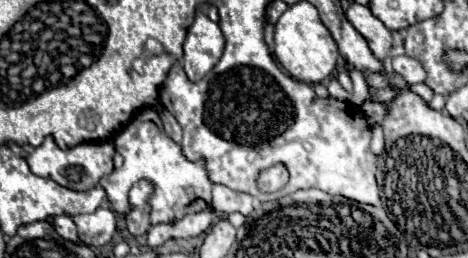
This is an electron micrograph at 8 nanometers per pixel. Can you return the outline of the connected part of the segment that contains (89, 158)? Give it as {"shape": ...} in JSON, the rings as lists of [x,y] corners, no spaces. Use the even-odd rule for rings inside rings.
{"shape":[[[46,136],[44,142],[26,156],[26,160],[28,160],[30,170],[36,176],[50,178],[50,180],[58,182],[60,186],[66,186],[72,190],[90,190],[100,182],[102,176],[106,176],[108,172],[114,170],[112,156],[114,156],[112,142],[84,142],[70,150],[62,150],[62,148],[58,148],[58,144],[54,142],[52,136]]]}

